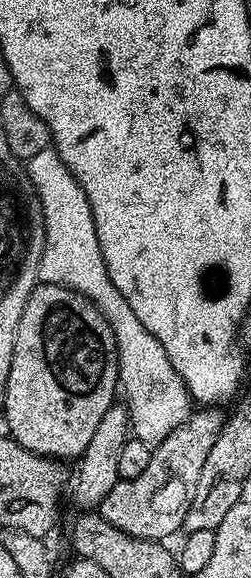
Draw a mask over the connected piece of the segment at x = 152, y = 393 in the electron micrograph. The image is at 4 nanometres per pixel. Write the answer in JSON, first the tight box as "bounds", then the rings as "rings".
{"bounds":[25,149,192,445],"rings":[[[47,149],[36,153],[36,157],[25,160],[26,175],[32,181],[34,192],[38,194],[38,203],[42,207],[42,225],[44,227],[44,243],[42,245],[42,256],[38,262],[38,277],[41,282],[55,283],[61,287],[70,287],[73,291],[80,292],[88,301],[100,309],[104,321],[112,329],[114,344],[118,350],[118,381],[121,390],[126,390],[124,402],[130,414],[130,430],[133,438],[144,441],[151,445],[162,442],[172,429],[176,429],[180,424],[189,419],[192,414],[192,400],[190,391],[184,385],[180,373],[172,369],[172,361],[168,361],[168,353],[164,353],[164,345],[140,325],[140,320],[136,318],[136,313],[132,313],[132,305],[124,301],[124,293],[116,289],[112,277],[108,277],[108,269],[104,265],[104,257],[100,253],[100,241],[96,241],[96,225],[92,221],[92,209],[88,205],[88,197],[84,193],[82,186],[72,177],[68,165],[60,161],[57,151]]]}

